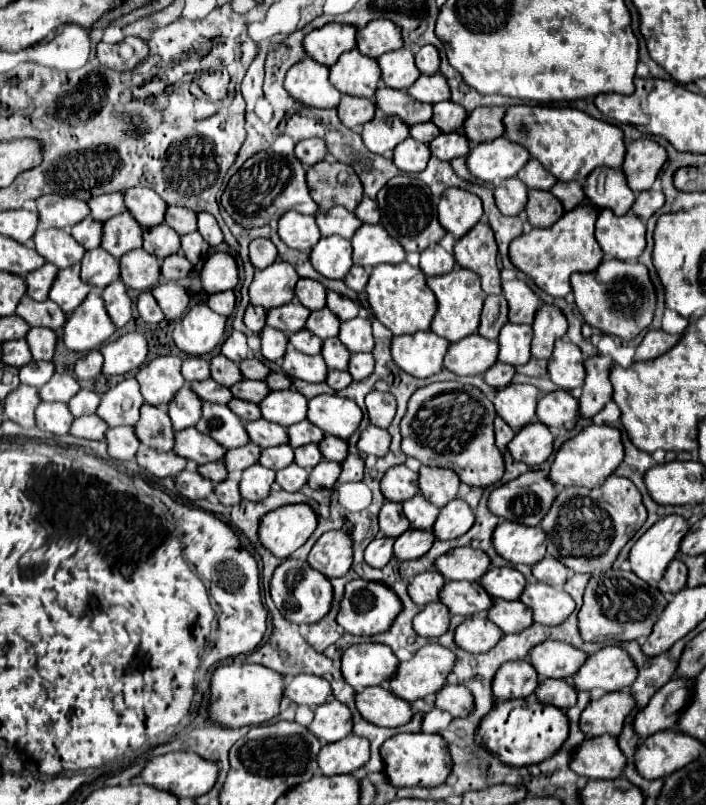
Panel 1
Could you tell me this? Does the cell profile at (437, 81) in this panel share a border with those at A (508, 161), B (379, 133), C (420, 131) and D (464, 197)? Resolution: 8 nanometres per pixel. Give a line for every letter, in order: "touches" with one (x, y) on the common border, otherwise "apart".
A: apart
B: apart
C: apart
D: apart

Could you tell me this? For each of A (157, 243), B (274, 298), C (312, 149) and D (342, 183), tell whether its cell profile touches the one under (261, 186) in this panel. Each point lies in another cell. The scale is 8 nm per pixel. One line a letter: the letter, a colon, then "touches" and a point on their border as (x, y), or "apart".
A: apart
B: apart
C: touches (300, 161)
D: touches (309, 191)

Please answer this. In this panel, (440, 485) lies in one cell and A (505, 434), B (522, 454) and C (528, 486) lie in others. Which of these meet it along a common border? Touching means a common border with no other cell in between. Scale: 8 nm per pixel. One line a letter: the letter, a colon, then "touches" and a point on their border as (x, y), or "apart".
A: apart
B: apart
C: apart

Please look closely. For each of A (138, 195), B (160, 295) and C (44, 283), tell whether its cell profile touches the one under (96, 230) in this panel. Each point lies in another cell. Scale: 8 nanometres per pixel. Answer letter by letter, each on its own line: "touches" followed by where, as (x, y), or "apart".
A: apart
B: apart
C: apart

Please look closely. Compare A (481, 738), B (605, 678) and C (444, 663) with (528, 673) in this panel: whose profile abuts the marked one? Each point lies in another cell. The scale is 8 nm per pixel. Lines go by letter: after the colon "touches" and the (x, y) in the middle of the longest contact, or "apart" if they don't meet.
A: touches (513, 698)
B: apart
C: apart

